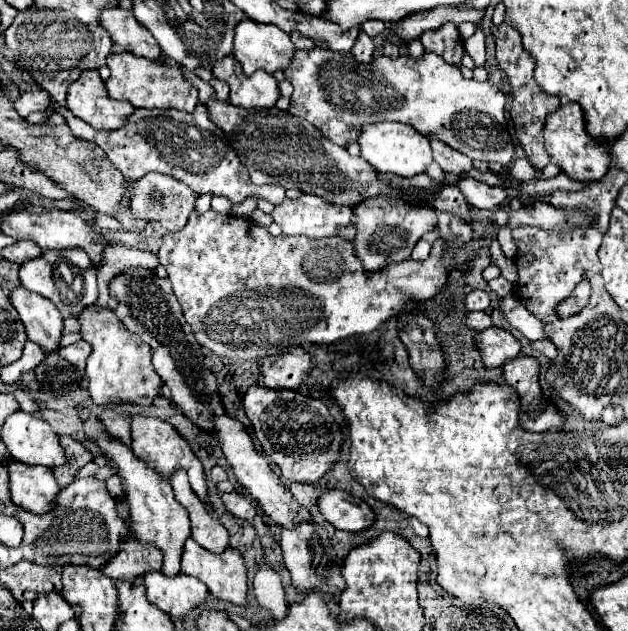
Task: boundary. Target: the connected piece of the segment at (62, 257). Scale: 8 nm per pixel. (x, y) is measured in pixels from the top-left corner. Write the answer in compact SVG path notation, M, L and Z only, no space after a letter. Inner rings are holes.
M83 248L43 250L41 256L31 258L21 264L19 278L25 288L49 298L63 316L75 316L77 312L81 312L81 308L97 300L97 282L95 282L97 268L93 266L95 262L87 256Z

